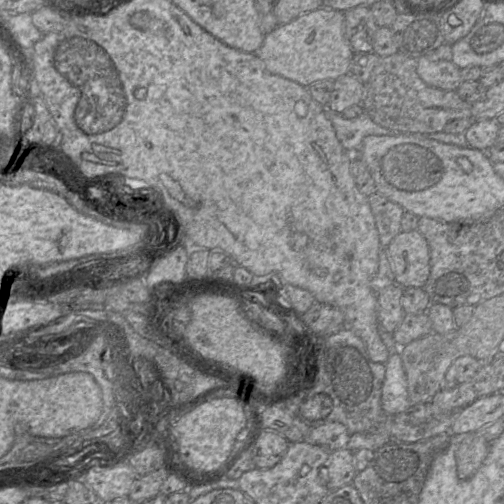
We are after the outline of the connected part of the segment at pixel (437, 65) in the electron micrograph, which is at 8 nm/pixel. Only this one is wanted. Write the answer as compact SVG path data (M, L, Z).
M417 59L417 74L429 86L442 90L456 90L462 83L461 69L453 61Z

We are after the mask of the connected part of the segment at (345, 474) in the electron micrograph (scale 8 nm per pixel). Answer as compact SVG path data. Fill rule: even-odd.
M348 448L332 451L327 462L319 469L319 475L329 491L334 491L352 483L357 471L355 468L354 452Z

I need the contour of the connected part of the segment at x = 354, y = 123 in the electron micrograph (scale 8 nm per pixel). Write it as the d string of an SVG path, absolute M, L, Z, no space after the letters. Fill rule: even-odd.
M326 108L326 112L341 145L352 154L359 152L361 143L366 136L403 134L376 124L364 111L353 119L346 119L341 113L328 108Z

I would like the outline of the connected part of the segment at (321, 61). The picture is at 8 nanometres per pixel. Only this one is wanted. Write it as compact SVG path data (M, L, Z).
M319 7L268 33L257 51L266 69L305 87L321 80L336 80L348 74L355 54L345 35L344 12Z

